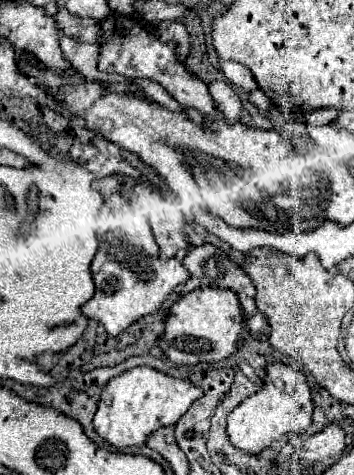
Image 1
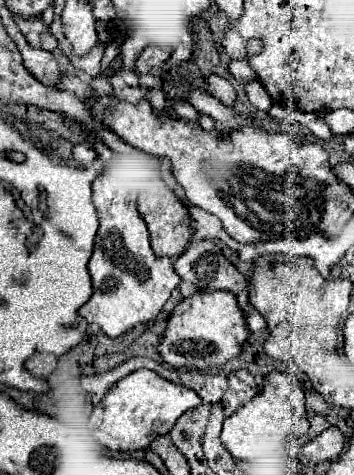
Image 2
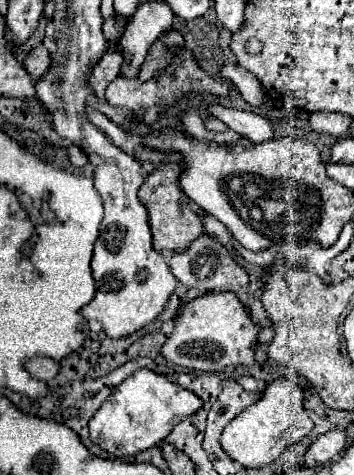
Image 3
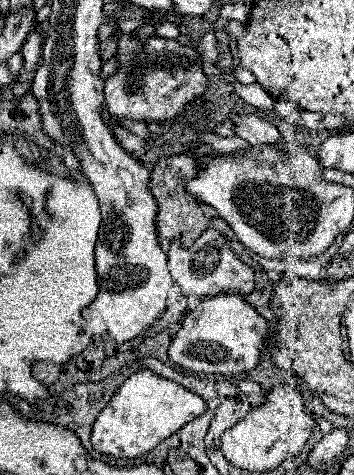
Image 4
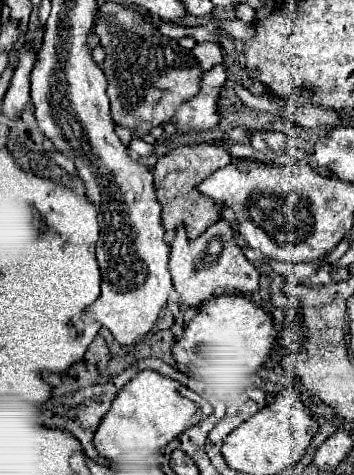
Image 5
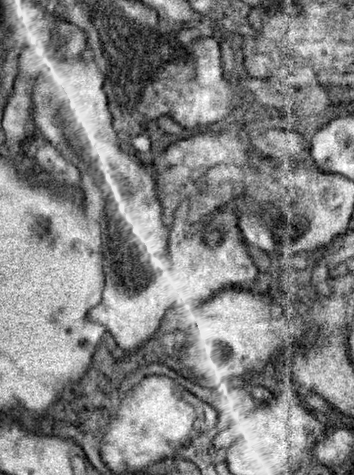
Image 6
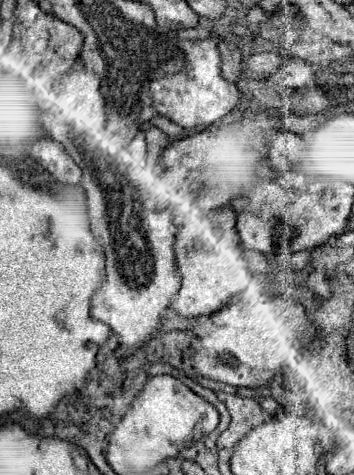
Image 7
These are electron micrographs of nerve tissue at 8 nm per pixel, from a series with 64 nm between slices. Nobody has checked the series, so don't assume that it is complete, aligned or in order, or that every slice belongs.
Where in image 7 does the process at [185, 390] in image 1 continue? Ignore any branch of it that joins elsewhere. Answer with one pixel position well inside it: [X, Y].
[168, 419]

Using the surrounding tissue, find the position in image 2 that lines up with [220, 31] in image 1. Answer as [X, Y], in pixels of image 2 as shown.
[225, 29]

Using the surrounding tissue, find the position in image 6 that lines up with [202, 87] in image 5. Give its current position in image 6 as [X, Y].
[200, 82]

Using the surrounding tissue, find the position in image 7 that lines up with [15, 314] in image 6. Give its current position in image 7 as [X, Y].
[18, 314]

